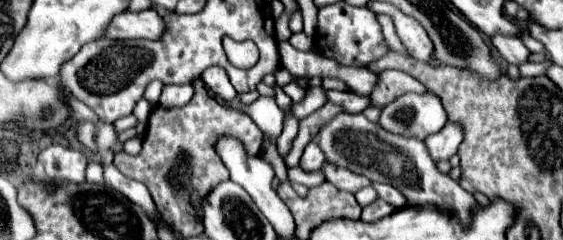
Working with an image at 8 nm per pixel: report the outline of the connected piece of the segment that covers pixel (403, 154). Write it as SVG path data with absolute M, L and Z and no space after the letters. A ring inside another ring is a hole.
M338 113L316 133L314 143L322 149L326 163L344 167L352 173L380 183L396 185L396 189L406 195L408 205L436 203L436 207L440 207L442 211L452 211L452 215L460 215L464 223L468 223L468 211L476 207L476 199L472 197L472 193L462 189L460 183L452 177L440 173L436 169L436 163L428 159L428 151L424 151L424 141L388 135L388 131L368 121L362 113Z

